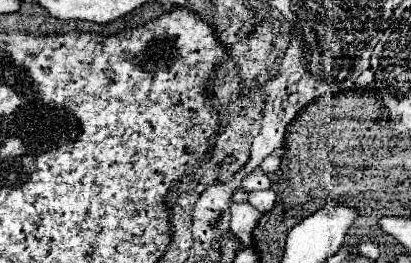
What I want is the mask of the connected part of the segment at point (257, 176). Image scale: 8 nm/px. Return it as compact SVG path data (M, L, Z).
M255 170L241 182L241 190L251 192L251 190L265 190L269 188L269 176L263 170Z

